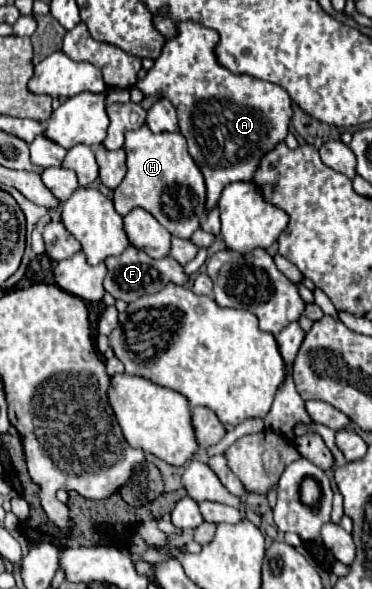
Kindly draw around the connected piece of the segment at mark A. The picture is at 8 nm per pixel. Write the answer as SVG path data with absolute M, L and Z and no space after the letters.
M181 22L177 38L165 42L161 56L137 88L145 94L141 106L149 110L153 102L167 98L179 116L179 132L189 144L189 154L205 176L207 208L213 208L223 188L237 180L251 180L261 166L261 158L281 144L289 134L293 100L281 86L249 78L249 74L229 74L213 54L217 32L199 22Z

